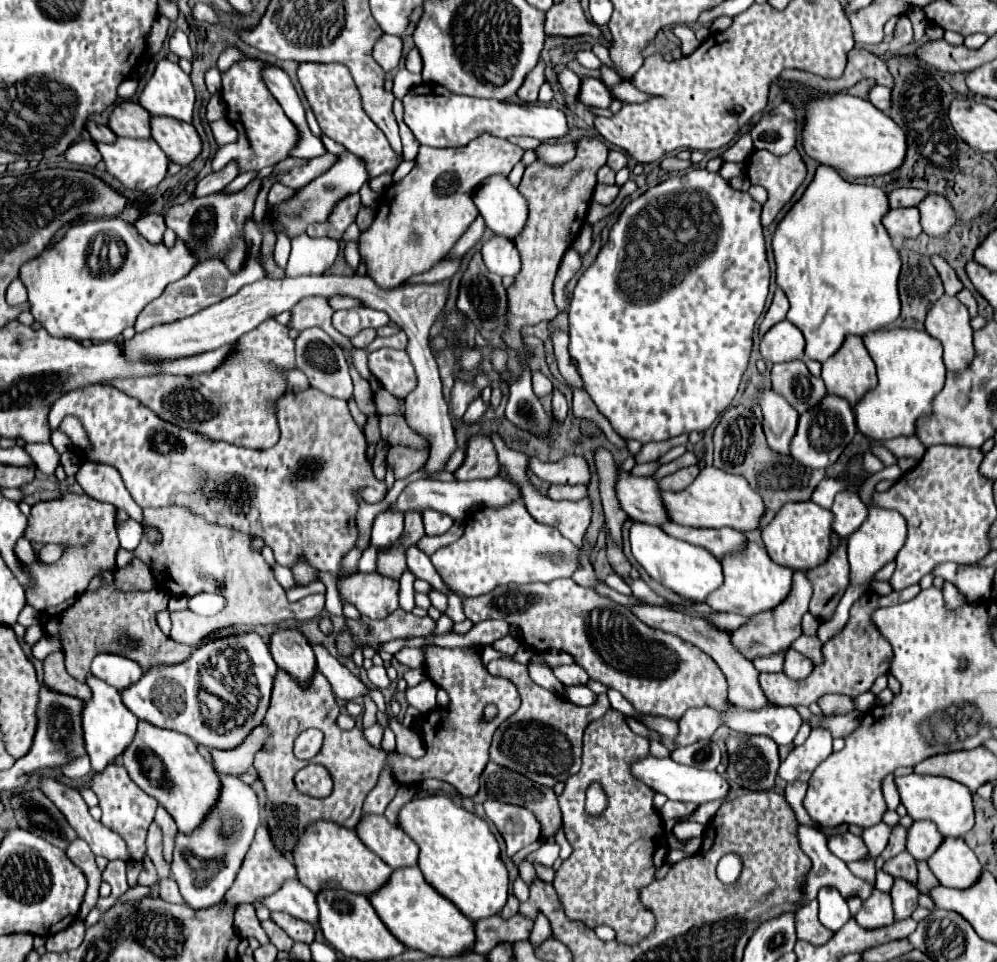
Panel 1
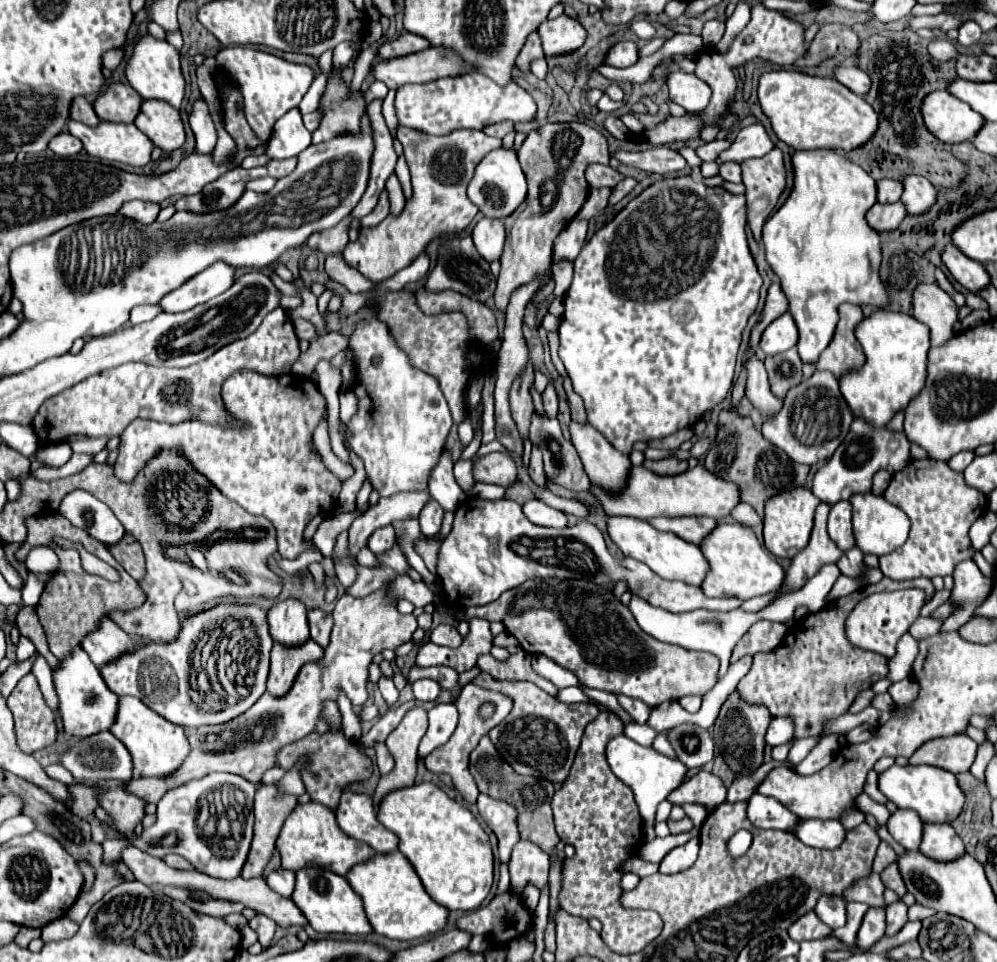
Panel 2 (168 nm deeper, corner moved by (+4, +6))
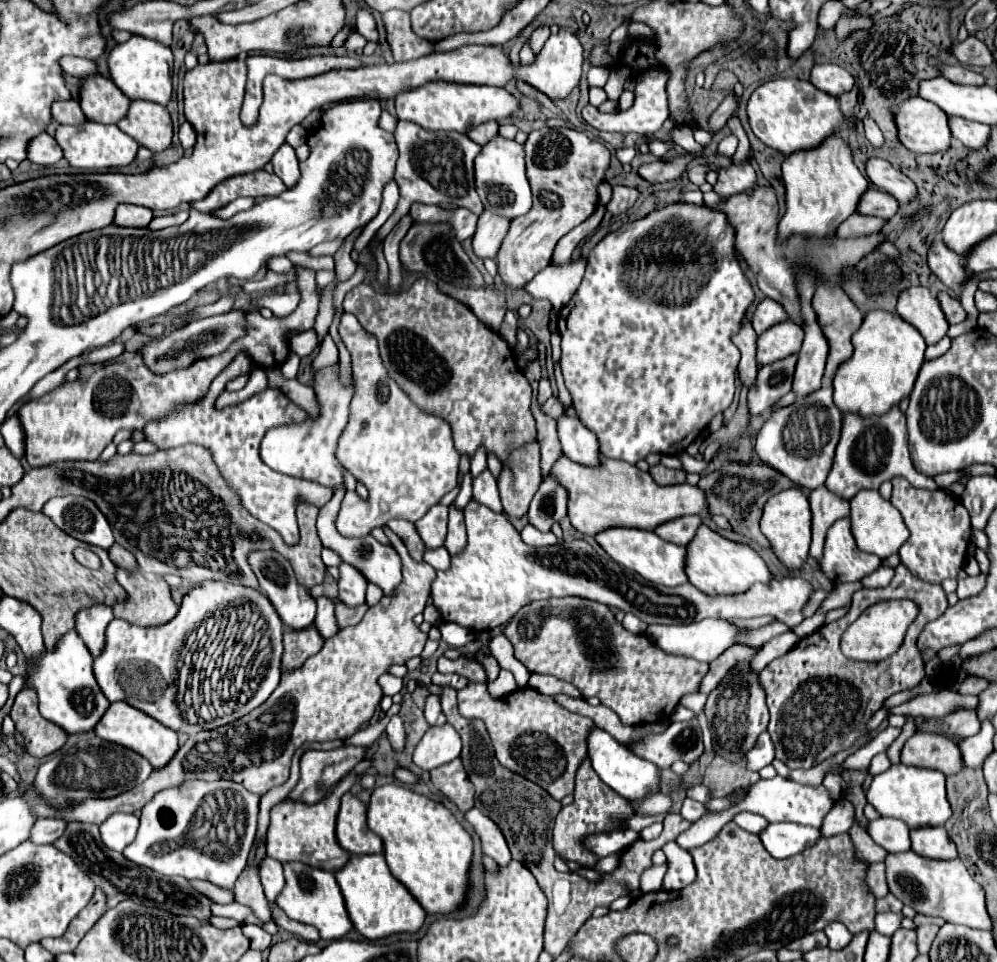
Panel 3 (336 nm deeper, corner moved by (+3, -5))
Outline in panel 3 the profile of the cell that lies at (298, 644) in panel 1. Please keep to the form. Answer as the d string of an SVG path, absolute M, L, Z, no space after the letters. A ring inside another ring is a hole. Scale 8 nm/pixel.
M252 551L248 553L248 563L254 571L254 575L260 581L260 589L268 595L268 599L272 601L272 605L276 607L280 619L284 621L284 625L288 629L306 629L314 623L314 615L316 615L316 601L310 595L310 589L302 587L294 575L292 565L286 561L286 557L282 557L278 551Z

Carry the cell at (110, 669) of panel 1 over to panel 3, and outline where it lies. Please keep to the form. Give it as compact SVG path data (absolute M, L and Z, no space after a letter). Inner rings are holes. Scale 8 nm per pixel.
M92 605L76 613L76 631L80 633L80 637L84 639L86 647L94 657L102 653L104 631L112 619L112 607L108 605Z

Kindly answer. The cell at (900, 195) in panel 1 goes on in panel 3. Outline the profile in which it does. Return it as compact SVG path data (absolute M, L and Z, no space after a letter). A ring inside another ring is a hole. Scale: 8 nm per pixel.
M868 189L862 195L862 201L858 201L858 209L856 209L856 213L882 217L882 219L890 219L896 211L898 211L898 201L892 195L878 189Z

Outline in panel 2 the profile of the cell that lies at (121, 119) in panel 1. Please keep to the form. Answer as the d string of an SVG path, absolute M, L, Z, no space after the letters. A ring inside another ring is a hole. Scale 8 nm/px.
M115 82L109 84L107 90L93 104L95 114L105 122L135 122L141 110L141 96L127 84Z

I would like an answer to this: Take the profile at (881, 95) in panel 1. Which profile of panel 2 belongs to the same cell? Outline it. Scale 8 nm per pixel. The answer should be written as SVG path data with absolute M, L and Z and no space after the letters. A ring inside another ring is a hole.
M839 66L837 72L835 72L835 78L845 84L851 92L859 94L859 96L865 96L869 92L869 84L871 84L871 78L869 74L865 74L861 68L857 66Z

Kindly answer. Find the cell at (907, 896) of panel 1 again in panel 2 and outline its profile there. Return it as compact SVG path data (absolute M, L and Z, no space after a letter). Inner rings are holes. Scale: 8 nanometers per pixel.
M897 900L887 906L887 934L895 934L907 922L907 906L903 900Z

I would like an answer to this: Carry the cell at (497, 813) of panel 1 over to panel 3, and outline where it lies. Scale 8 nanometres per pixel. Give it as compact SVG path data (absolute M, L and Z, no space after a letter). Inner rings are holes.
M476 807L470 809L468 813L464 813L464 817L478 833L478 837L482 841L482 853L492 857L498 865L508 865L510 849L504 841L502 831L498 829L498 825L490 817L486 817L482 811L478 811Z

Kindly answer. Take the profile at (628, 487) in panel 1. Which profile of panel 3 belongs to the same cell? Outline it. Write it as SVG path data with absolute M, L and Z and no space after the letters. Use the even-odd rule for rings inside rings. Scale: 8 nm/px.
M562 415L558 421L562 453L580 465L598 465L598 439L578 419Z

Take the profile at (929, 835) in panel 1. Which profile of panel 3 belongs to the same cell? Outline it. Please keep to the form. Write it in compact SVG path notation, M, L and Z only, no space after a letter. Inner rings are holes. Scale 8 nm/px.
M874 819L868 823L868 835L884 847L888 853L900 853L910 849L910 829L898 819Z

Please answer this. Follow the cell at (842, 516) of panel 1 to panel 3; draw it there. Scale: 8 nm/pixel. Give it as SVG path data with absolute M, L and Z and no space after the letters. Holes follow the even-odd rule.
M838 519L826 535L824 543L824 555L818 561L818 569L824 573L824 577L834 583L854 583L864 579L866 575L874 573L882 565L880 557L874 557L870 553L862 553L854 537L850 533L850 519Z

